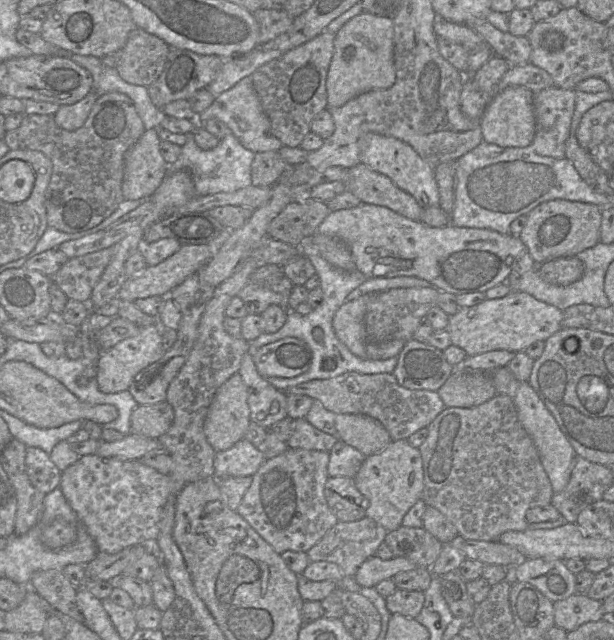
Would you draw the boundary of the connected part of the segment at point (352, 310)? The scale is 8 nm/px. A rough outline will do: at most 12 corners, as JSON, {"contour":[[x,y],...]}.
{"contour":[[371,294],[342,304],[334,332],[364,360],[397,357],[407,341],[367,341]]}

